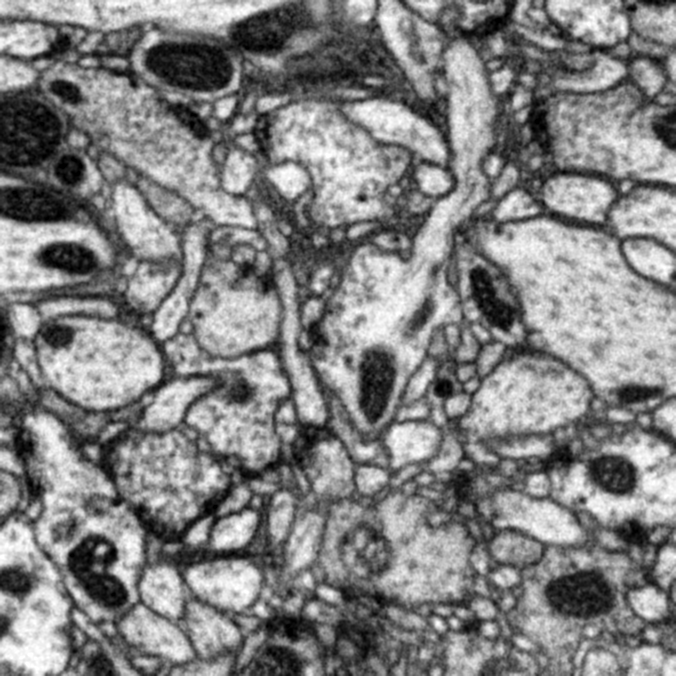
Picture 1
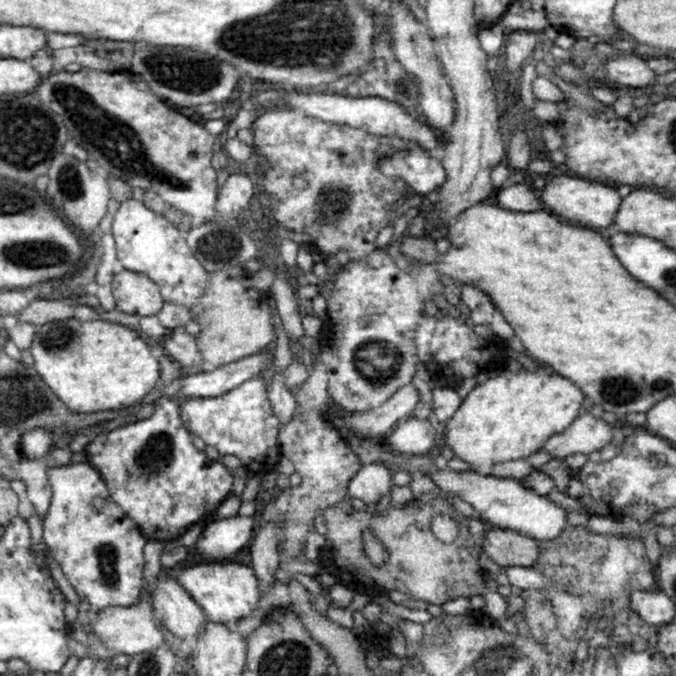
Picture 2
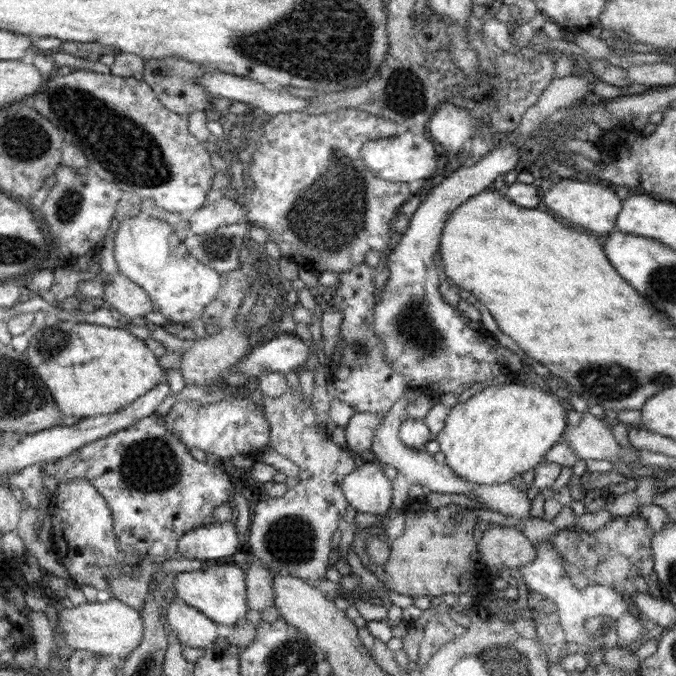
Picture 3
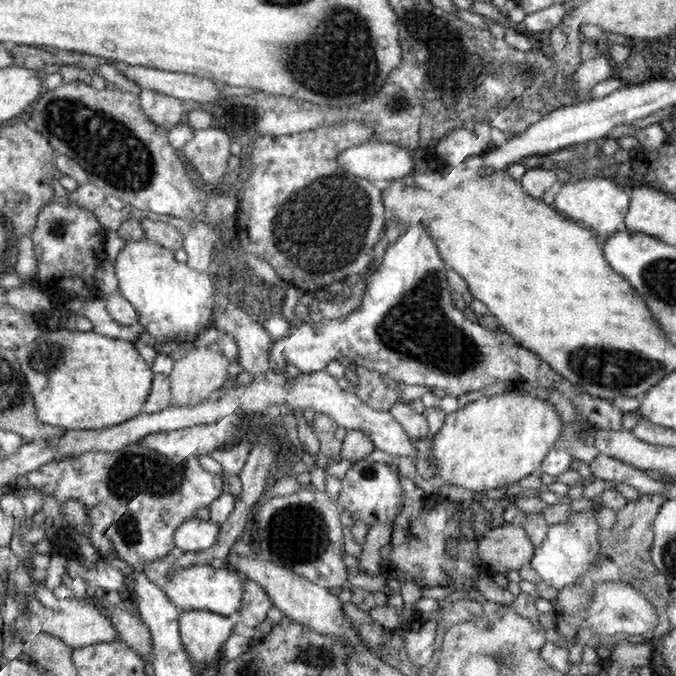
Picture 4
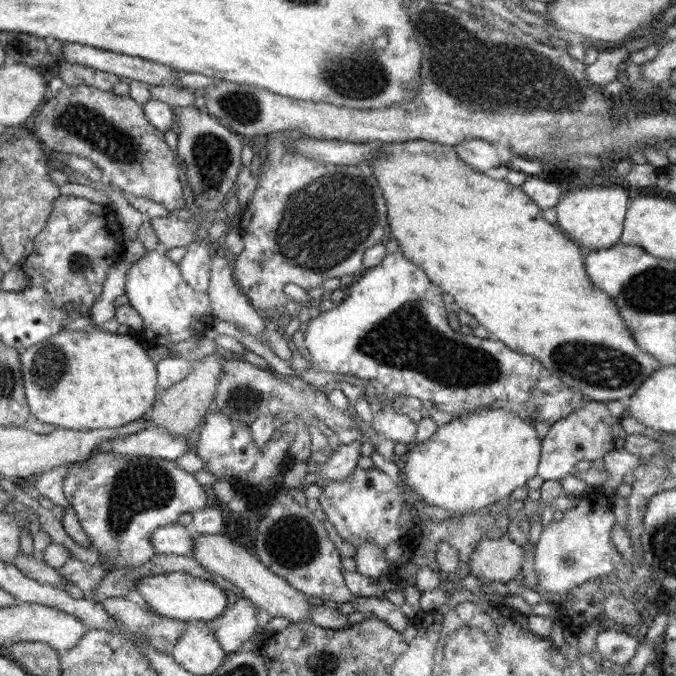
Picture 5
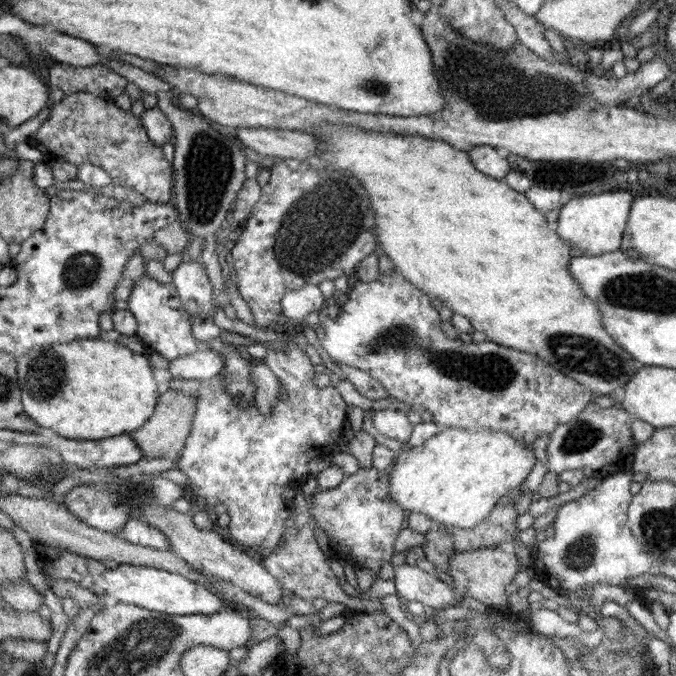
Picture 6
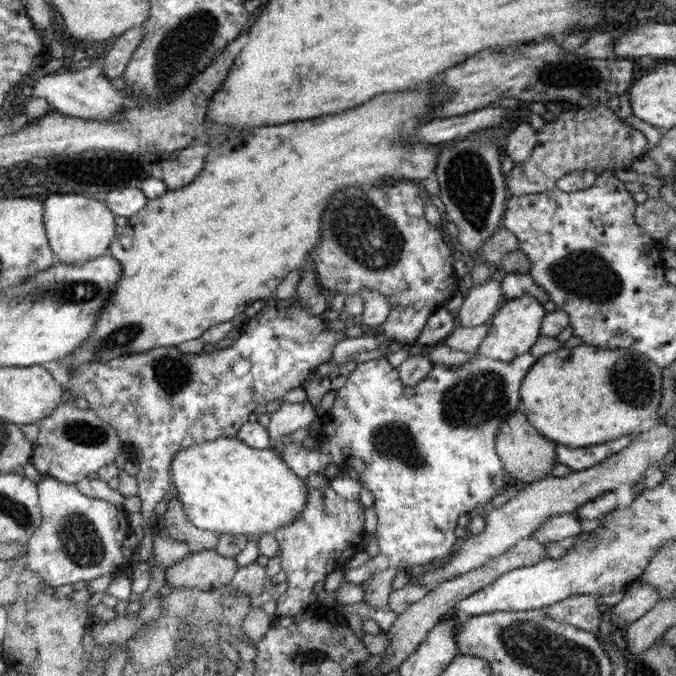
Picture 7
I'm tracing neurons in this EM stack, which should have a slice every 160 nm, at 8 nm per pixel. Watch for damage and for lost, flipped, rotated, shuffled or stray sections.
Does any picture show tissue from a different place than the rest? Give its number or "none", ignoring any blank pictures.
none

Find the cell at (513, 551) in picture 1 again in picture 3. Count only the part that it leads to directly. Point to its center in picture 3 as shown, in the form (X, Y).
(502, 549)

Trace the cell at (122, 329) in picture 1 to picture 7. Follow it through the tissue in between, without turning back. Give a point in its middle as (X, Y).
(581, 397)

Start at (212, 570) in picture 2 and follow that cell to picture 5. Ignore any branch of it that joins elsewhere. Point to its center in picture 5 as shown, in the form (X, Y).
(175, 595)

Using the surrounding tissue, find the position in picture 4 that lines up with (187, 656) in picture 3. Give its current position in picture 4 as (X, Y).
(192, 650)

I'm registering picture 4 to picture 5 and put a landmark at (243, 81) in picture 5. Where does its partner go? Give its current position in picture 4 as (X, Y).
(238, 87)

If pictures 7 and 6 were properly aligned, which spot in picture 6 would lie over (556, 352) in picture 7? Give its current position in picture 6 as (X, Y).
(119, 352)

